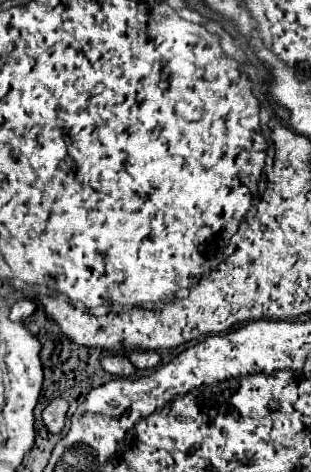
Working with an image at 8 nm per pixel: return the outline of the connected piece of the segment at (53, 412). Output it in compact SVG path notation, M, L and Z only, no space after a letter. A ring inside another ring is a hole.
M53 399L45 409L43 409L43 425L51 435L61 433L65 425L65 413L69 405L65 399Z

